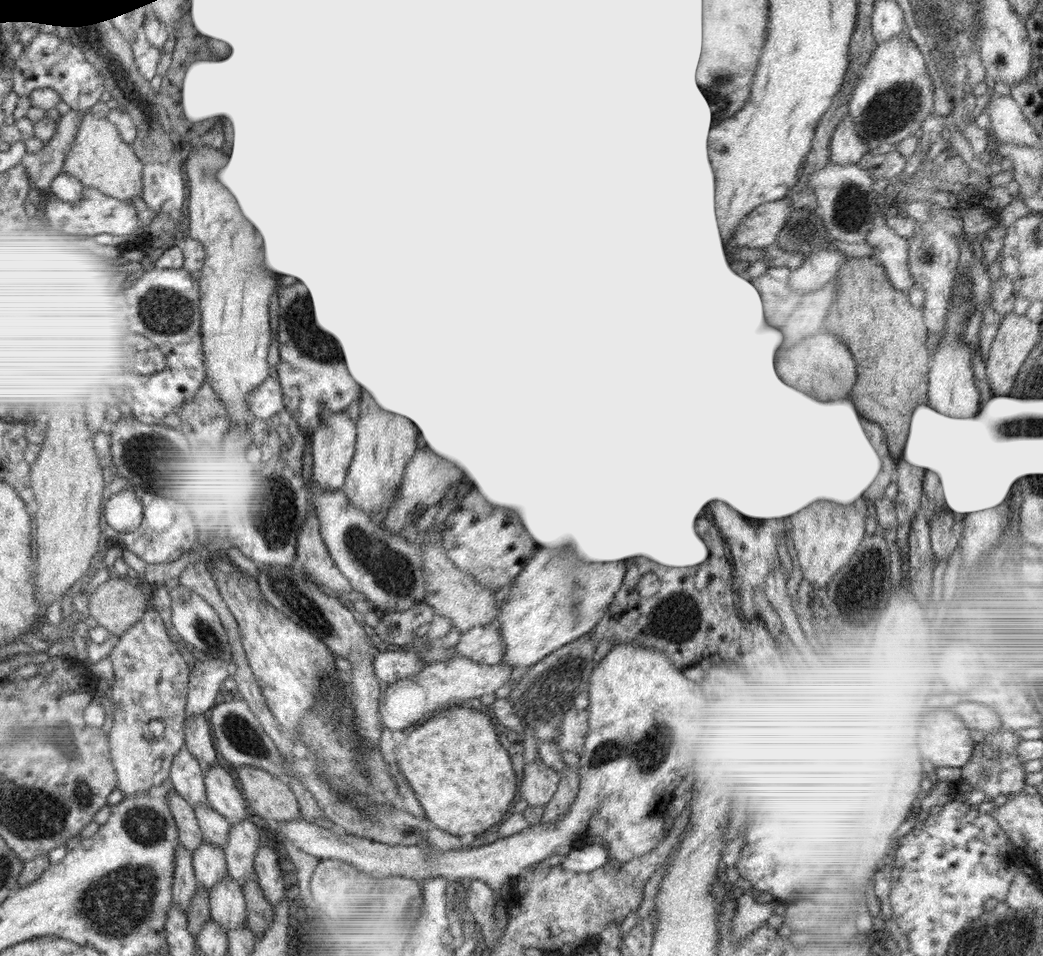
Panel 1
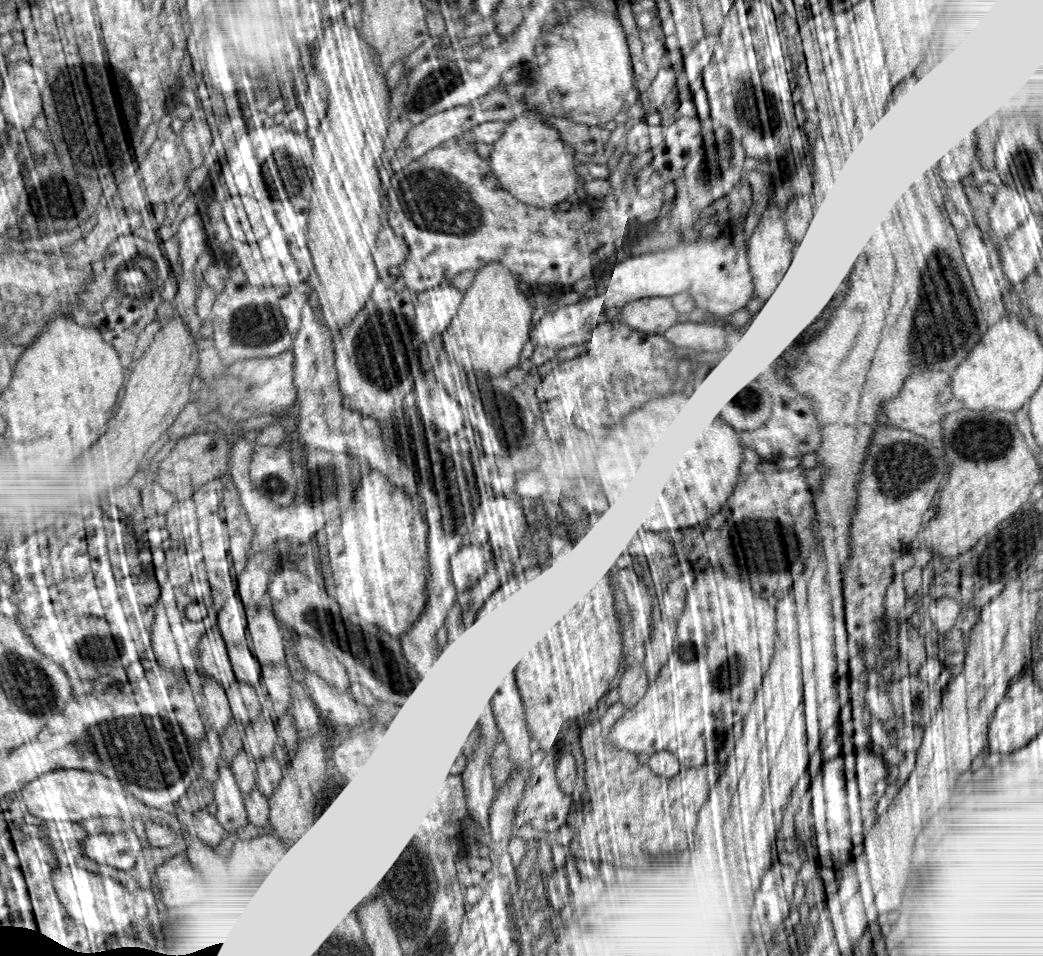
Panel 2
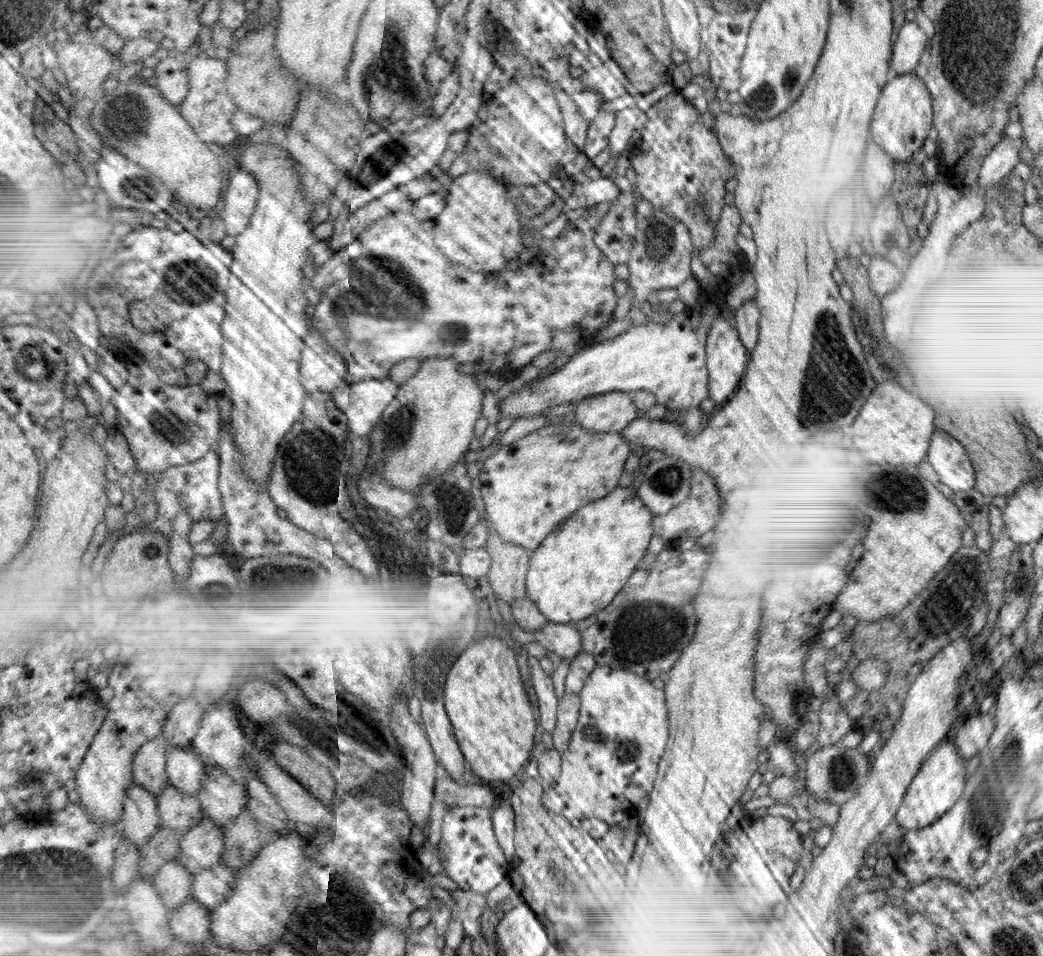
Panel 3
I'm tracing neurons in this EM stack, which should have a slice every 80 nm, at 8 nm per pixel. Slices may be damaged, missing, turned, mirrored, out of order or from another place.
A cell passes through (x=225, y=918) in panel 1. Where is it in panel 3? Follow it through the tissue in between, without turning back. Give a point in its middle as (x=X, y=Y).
(x=201, y=841)

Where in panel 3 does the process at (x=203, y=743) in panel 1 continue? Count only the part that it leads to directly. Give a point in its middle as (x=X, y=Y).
(x=213, y=682)

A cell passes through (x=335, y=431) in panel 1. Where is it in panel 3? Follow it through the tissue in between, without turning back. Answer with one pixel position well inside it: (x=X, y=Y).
(x=366, y=400)

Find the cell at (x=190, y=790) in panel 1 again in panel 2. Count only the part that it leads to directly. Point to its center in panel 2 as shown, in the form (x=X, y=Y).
(x=231, y=624)

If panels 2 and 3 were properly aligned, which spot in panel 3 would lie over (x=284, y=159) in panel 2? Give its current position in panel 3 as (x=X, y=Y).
(x=198, y=264)

